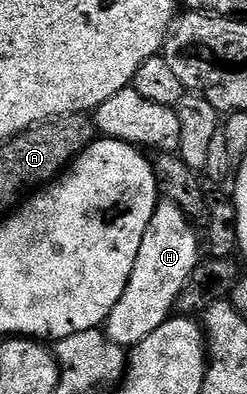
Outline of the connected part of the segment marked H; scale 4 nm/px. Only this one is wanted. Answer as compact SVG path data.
M164 201L157 206L142 237L142 249L138 249L130 281L118 305L114 305L108 315L106 334L111 343L131 349L146 337L150 337L173 314L176 299L202 260L200 243L191 226L193 224L177 203Z

